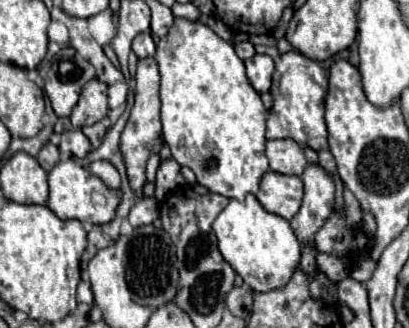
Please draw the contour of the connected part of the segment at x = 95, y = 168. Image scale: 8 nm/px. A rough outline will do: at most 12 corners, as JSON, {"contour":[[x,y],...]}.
{"contour":[[92,161],[88,169],[110,189],[120,187],[120,173],[110,161]]}

